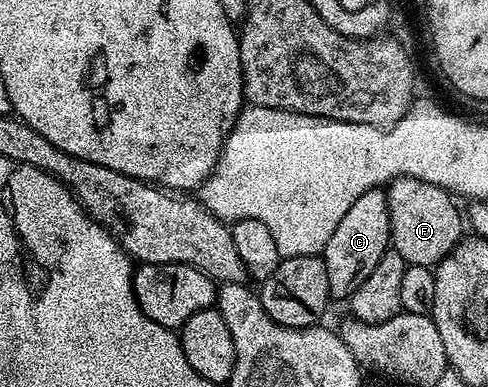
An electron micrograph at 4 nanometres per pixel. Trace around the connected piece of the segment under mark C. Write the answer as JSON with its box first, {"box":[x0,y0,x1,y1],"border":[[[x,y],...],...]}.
{"box":[322,188,392,299],"border":[[[377,188],[370,192],[362,192],[358,200],[342,216],[338,228],[334,228],[334,236],[330,236],[322,257],[326,264],[326,276],[330,279],[332,298],[351,299],[353,292],[374,272],[378,260],[390,248],[392,233],[390,232],[390,208],[388,196],[383,189]]]}

